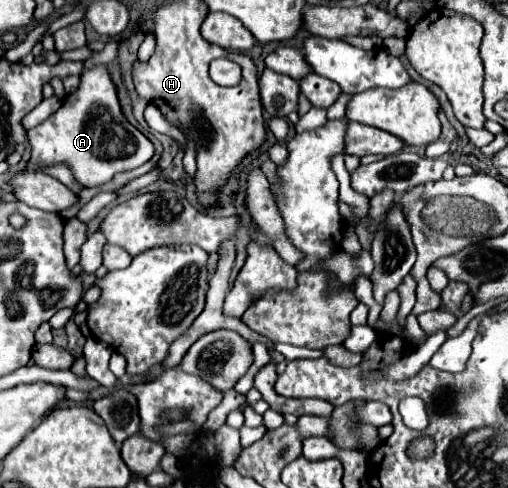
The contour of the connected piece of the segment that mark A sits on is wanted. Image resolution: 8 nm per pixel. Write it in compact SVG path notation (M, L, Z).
M104 64L84 70L78 90L68 94L50 118L28 130L26 138L32 152L24 172L38 172L42 166L66 164L74 178L86 188L100 186L112 180L116 172L138 168L154 156L152 142L122 114L116 84Z

